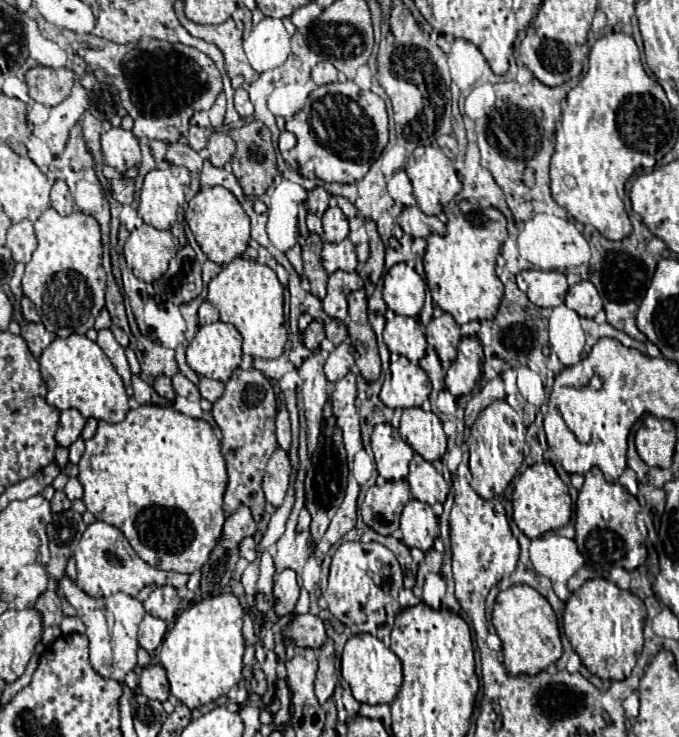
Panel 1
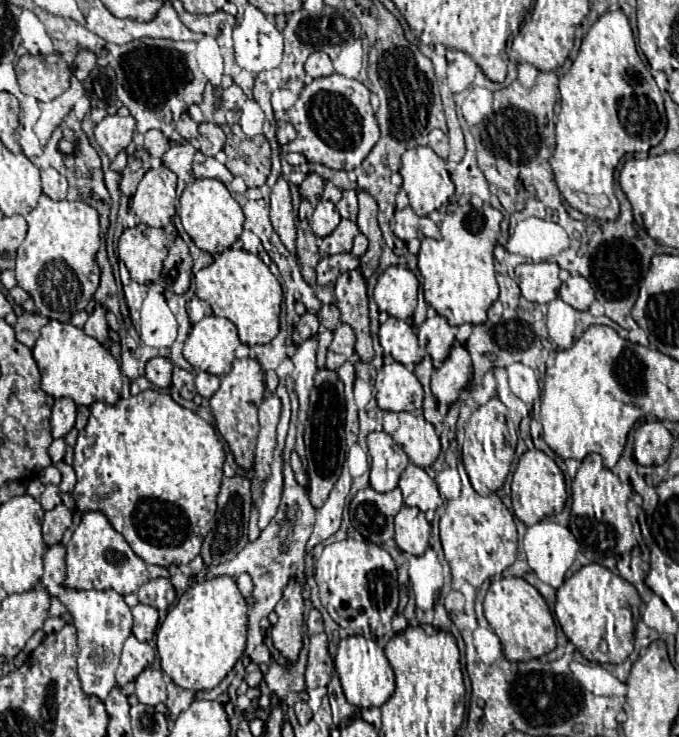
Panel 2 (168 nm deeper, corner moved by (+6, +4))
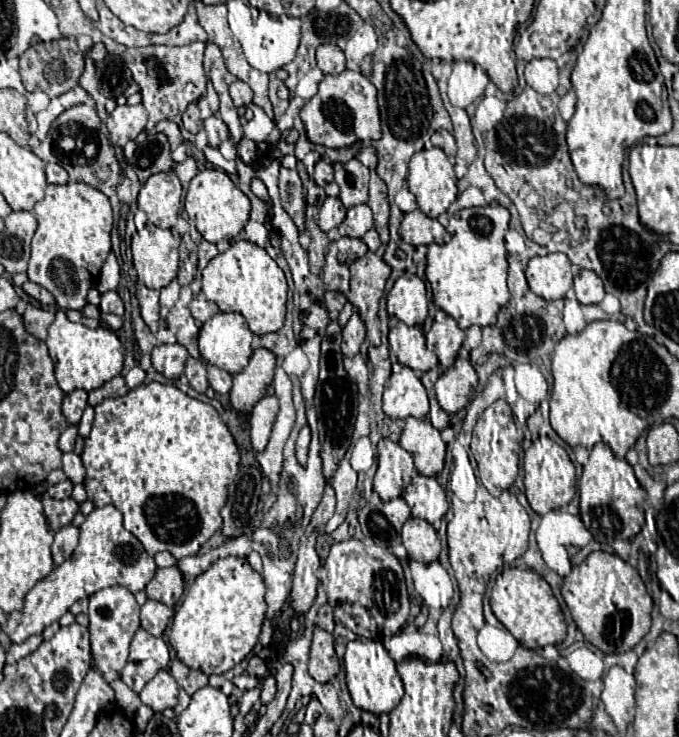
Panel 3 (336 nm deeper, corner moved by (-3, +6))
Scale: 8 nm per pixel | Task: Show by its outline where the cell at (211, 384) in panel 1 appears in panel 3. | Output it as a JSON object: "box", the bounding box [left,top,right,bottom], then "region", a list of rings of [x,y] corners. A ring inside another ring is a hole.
{"box":[207,364,231,394],"region":[[[207,364],[207,372],[209,372],[209,386],[217,392],[217,394],[229,394],[231,390],[231,374]]]}

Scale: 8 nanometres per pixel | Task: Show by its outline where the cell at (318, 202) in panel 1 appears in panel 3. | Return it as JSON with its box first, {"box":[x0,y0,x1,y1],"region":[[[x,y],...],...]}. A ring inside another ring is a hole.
{"box":[313,160,333,186],"region":[[[319,160],[319,162],[315,164],[315,174],[313,174],[313,178],[315,178],[315,182],[317,182],[319,186],[325,186],[325,184],[333,182],[333,166],[327,164],[325,160]]]}

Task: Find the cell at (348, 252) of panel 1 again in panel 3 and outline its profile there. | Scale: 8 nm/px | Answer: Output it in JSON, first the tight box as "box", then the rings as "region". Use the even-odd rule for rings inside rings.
{"box":[339,204,373,238],"region":[[[357,204],[347,210],[347,218],[339,226],[341,236],[355,236],[361,238],[365,236],[367,230],[373,228],[373,214],[367,204]]]}

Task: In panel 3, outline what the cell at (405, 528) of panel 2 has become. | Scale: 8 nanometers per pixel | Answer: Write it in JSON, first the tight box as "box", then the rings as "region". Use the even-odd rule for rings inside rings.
{"box":[401,518,441,564],"region":[[[409,518],[409,522],[405,522],[401,530],[401,542],[409,552],[409,560],[429,564],[439,558],[441,544],[437,532],[429,522],[421,518]]]}

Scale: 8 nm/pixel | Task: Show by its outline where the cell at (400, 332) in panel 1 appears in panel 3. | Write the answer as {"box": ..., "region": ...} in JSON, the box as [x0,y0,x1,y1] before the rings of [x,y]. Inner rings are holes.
{"box":[389,322,439,374],"region":[[[399,322],[389,332],[389,344],[397,360],[417,374],[423,374],[439,364],[437,356],[427,350],[421,328],[409,328],[407,324]]]}

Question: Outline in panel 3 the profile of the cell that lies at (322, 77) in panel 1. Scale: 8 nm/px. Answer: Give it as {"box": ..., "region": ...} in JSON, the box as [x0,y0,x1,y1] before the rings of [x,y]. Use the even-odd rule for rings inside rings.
{"box":[317,44,345,74],"region":[[[323,44],[317,48],[317,66],[323,74],[341,74],[345,70],[345,54],[339,46]]]}

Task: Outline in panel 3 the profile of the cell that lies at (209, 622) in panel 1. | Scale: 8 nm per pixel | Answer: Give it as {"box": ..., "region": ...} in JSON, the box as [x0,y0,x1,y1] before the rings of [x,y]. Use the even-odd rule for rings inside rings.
{"box":[169,556,267,676],"region":[[[227,556],[215,560],[193,580],[175,612],[169,642],[175,648],[177,658],[207,676],[223,674],[239,664],[259,640],[261,624],[267,612],[265,592],[265,578],[249,566],[247,558]]]}

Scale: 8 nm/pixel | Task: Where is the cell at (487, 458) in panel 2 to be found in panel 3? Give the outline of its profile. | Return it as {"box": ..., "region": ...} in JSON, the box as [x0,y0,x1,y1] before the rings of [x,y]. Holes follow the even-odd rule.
{"box":[471,400,527,498],"region":[[[497,400],[497,402],[493,402],[493,404],[491,404],[491,406],[479,416],[479,420],[477,420],[475,428],[473,428],[471,452],[473,452],[475,460],[477,460],[477,468],[479,468],[479,476],[481,476],[483,486],[485,486],[485,488],[489,490],[489,494],[495,496],[495,498],[497,498],[501,492],[509,490],[509,486],[511,486],[511,484],[515,482],[515,478],[517,478],[517,472],[519,472],[519,454],[523,452],[522,441],[526,430],[527,421],[526,427],[523,428],[523,430],[517,428],[517,421],[513,412],[511,412],[511,406],[509,406],[505,400]]]}

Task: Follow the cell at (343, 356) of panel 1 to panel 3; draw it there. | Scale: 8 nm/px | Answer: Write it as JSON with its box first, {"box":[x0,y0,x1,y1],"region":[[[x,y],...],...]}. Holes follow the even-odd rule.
{"box":[341,312,365,356],"region":[[[353,312],[353,316],[349,318],[347,326],[343,328],[343,344],[341,350],[345,356],[355,356],[361,348],[361,344],[365,342],[365,324],[359,318],[357,312]]]}

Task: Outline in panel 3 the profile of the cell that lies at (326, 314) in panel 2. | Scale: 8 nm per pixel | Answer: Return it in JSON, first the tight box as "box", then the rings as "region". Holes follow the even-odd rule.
{"box":[325,292,347,314],"region":[[[327,292],[325,294],[325,308],[333,314],[333,312],[341,312],[341,308],[345,306],[347,298],[341,292]]]}

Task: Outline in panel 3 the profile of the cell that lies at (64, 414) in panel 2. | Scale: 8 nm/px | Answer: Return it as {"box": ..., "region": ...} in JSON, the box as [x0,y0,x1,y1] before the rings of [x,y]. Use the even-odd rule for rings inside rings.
{"box":[63,390,87,424],"region":[[[73,390],[73,392],[65,394],[65,398],[63,398],[63,416],[67,418],[69,424],[79,424],[85,406],[87,406],[87,392]]]}

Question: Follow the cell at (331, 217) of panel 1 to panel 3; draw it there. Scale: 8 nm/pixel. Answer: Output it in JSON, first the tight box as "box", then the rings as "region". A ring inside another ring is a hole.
{"box":[317,198,347,232],"region":[[[327,198],[323,202],[323,206],[319,208],[319,222],[317,224],[323,232],[329,232],[345,220],[345,214],[347,214],[347,208],[341,204],[339,198]]]}

